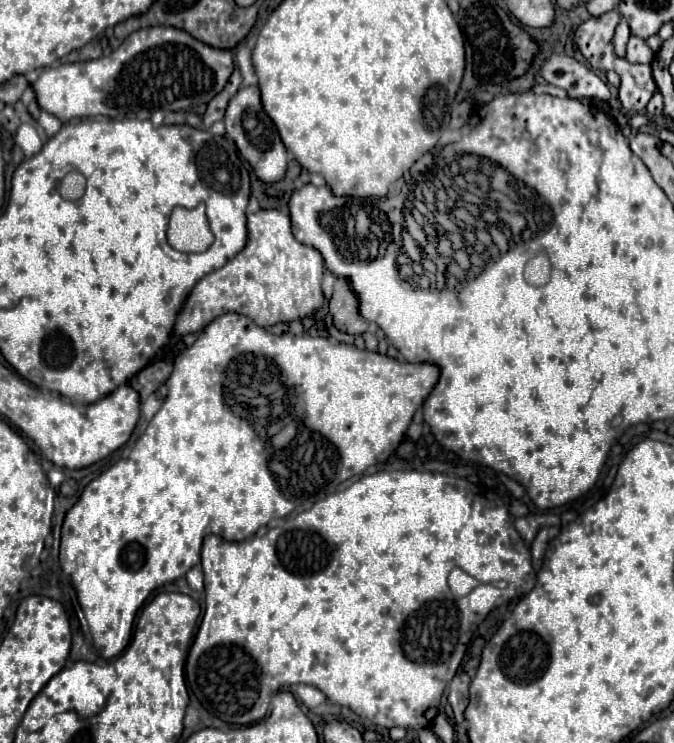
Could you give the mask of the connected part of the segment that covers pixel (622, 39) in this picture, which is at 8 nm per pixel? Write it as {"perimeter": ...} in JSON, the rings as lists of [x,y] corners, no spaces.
{"perimeter":[[[622,19],[620,25],[618,25],[618,29],[616,29],[616,35],[614,35],[614,49],[616,49],[616,55],[622,55],[622,57],[624,57],[628,37],[630,37],[630,27],[628,27],[628,23]]]}

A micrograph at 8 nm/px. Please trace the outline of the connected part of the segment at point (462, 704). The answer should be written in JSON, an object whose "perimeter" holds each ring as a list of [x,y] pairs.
{"perimeter":[[[460,673],[452,679],[448,690],[447,690],[447,700],[452,709],[454,709],[454,715],[456,715],[456,721],[462,721],[464,717],[464,709],[469,703],[469,685],[470,677],[466,673]]]}

